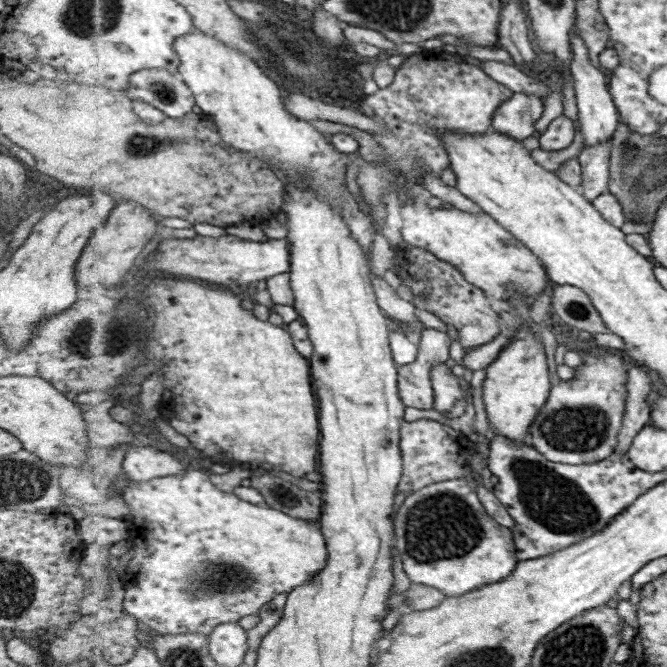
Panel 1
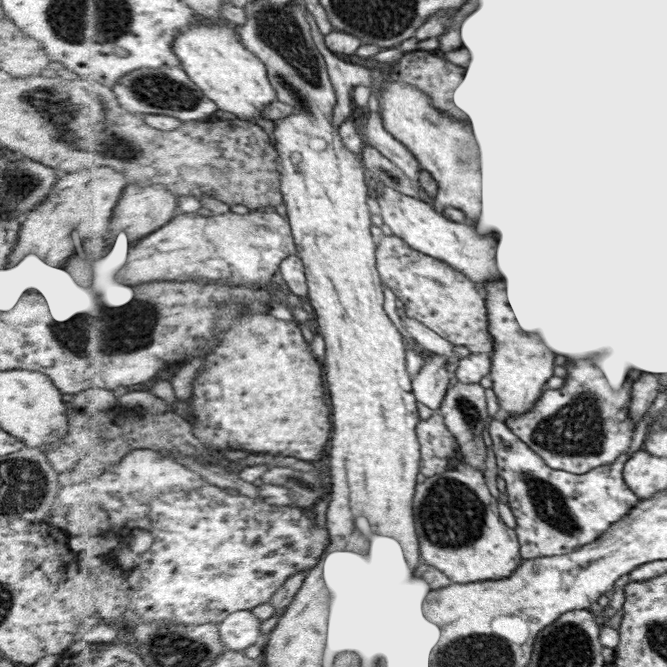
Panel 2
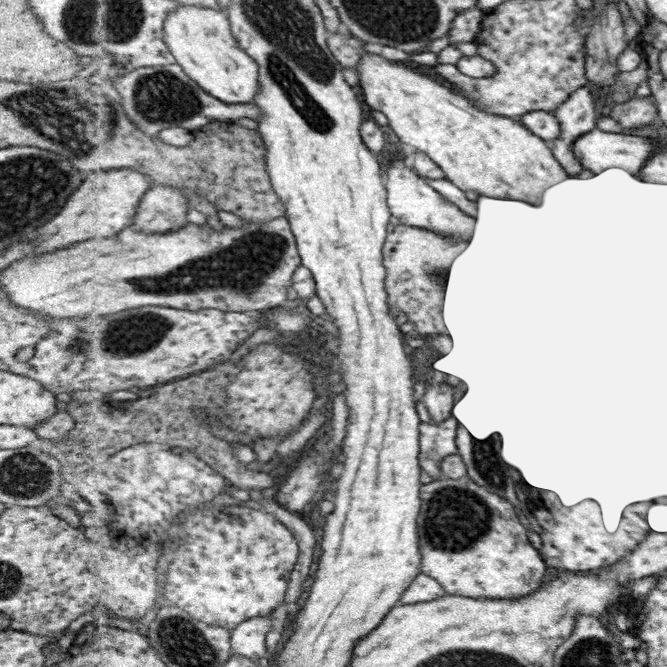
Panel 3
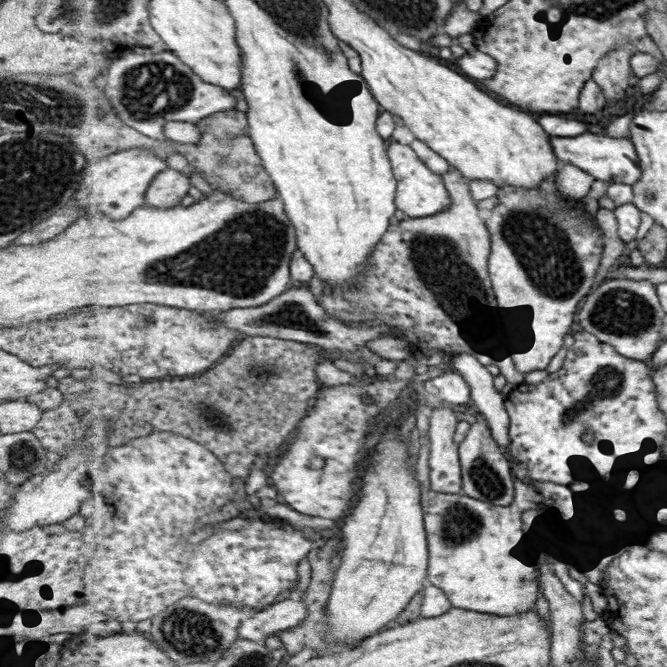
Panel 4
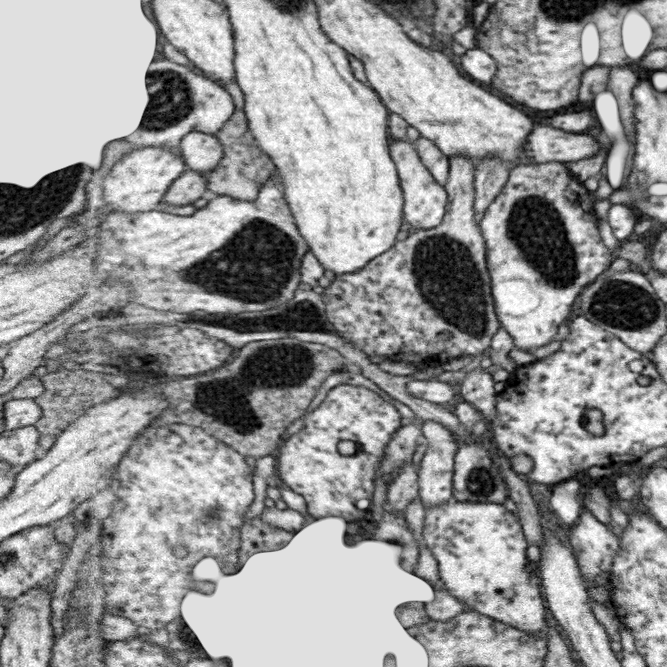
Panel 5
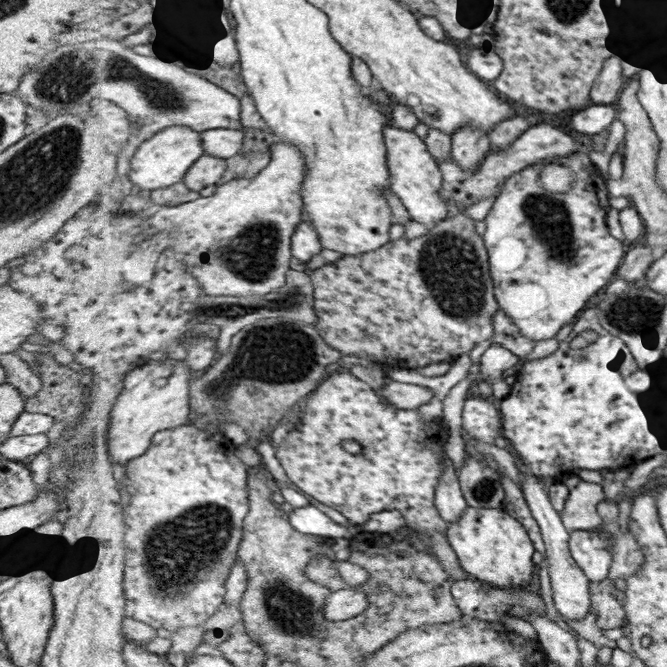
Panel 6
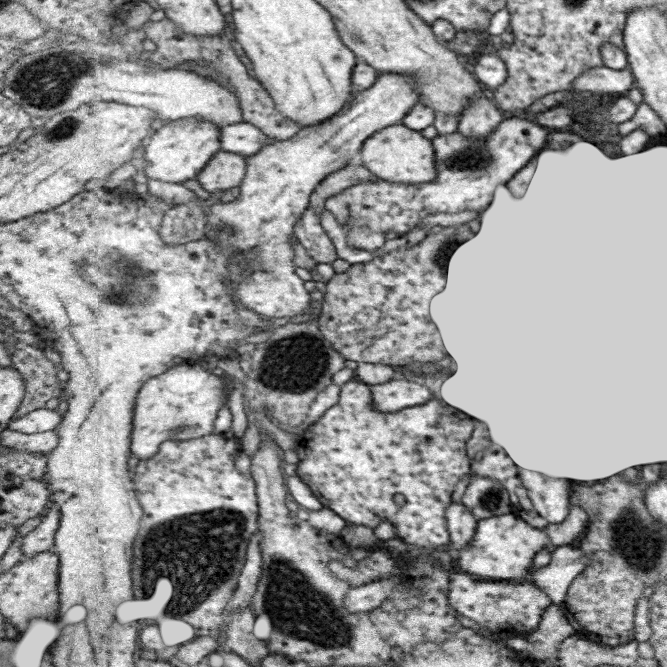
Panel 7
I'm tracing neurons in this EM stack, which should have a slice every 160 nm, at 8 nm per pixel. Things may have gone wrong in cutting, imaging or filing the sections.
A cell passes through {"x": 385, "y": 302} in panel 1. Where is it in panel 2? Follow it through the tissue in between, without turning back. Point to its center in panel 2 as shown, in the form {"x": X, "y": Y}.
{"x": 428, "y": 339}

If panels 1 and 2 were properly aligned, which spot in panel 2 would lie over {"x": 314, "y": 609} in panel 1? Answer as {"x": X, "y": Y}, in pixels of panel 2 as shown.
{"x": 319, "y": 593}

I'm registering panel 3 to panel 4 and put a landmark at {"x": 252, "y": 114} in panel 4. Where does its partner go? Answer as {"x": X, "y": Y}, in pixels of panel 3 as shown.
{"x": 256, "y": 124}

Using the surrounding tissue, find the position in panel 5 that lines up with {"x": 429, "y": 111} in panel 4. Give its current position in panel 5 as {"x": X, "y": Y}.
{"x": 428, "y": 115}

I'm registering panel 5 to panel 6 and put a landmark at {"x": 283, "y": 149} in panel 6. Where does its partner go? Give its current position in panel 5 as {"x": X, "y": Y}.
{"x": 286, "y": 156}

